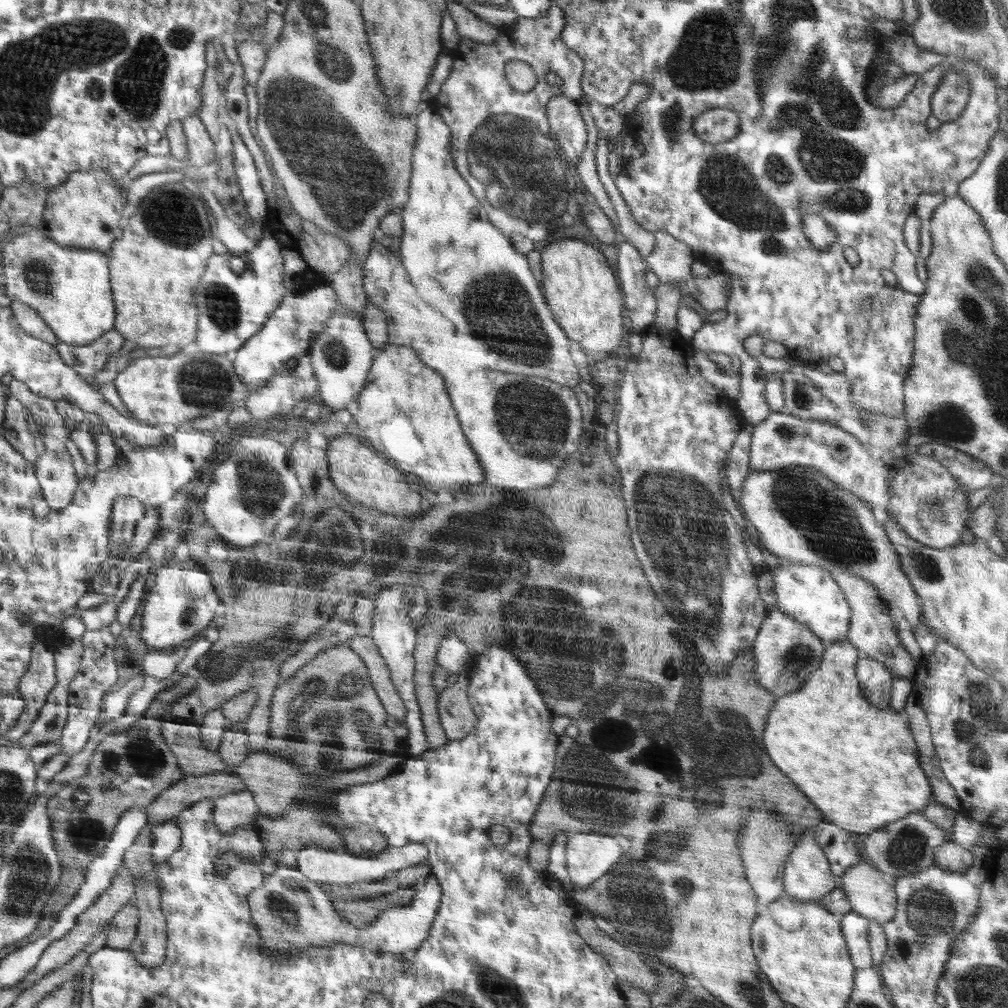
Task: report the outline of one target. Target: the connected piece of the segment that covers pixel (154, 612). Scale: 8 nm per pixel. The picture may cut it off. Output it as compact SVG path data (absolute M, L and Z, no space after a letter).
M170 562L164 568L158 568L154 578L154 587L147 590L147 597L142 603L142 628L140 636L144 644L152 648L170 648L178 646L186 640L196 638L202 630L214 620L214 612L220 604L219 596L214 594L210 574L200 564L186 562Z

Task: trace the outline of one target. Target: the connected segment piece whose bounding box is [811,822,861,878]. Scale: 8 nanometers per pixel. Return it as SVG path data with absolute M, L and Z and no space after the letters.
M820 822L811 829L818 844L826 856L830 871L835 878L840 878L852 865L861 862L855 848L851 832L834 823Z

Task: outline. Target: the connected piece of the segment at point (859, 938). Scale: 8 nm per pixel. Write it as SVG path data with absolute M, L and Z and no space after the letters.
M850 911L841 916L841 929L856 969L874 966L868 940L869 920Z

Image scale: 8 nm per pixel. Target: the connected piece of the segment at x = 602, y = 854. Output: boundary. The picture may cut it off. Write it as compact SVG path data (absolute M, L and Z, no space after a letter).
M594 832L569 834L565 848L570 880L579 887L604 877L624 855L614 837Z

